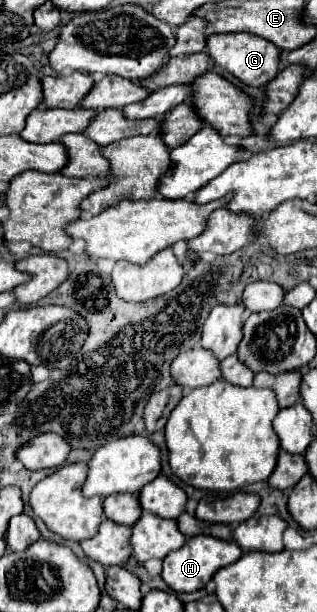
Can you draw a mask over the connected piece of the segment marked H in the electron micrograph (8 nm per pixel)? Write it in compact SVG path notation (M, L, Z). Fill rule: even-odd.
M193 536L189 538L179 550L171 552L165 560L163 560L163 580L175 590L175 592L195 592L205 588L205 584L213 578L213 574L219 568L225 568L233 562L237 562L241 558L243 550L235 544L235 542L227 542L227 540L219 540L213 536Z

